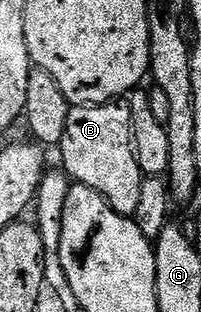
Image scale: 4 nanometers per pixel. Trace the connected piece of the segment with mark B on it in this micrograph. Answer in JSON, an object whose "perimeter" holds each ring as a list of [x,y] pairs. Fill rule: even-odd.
{"perimeter":[[[121,100],[104,105],[75,105],[68,115],[68,127],[60,146],[62,160],[71,182],[92,187],[117,213],[133,217],[140,207],[143,174],[136,163],[134,139],[130,131],[130,106]]]}

